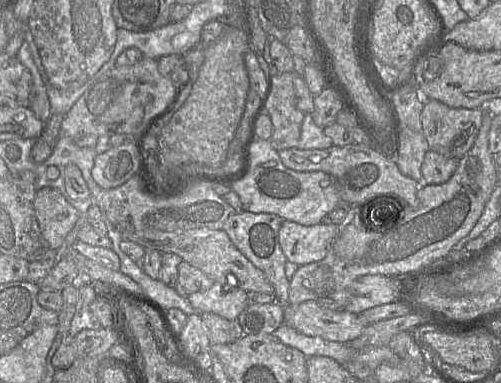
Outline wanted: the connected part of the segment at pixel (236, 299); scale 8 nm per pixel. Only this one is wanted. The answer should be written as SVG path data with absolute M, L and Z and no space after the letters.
M214 282L208 290L194 292L187 298L196 313L211 312L228 320L236 320L247 306L246 291L224 291L219 282Z

